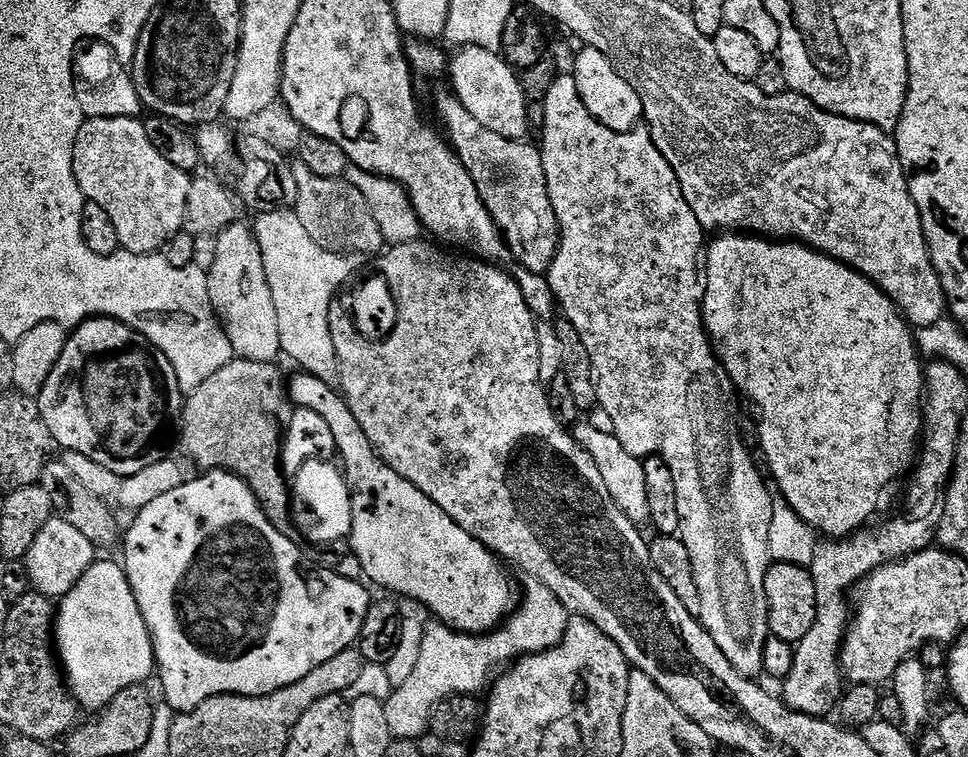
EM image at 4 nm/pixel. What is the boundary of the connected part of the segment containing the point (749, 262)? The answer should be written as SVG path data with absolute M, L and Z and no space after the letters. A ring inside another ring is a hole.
M720 234L717 237L706 248L706 283L702 305L704 329L737 393L741 397L749 396L760 407L760 416L764 419L760 424L760 448L772 471L775 491L779 495L781 492L784 495L781 496L783 503L791 506L794 514L798 514L798 518L815 528L821 537L852 536L877 519L876 511L883 506L884 500L891 498L896 483L913 471L918 460L924 427L922 405L926 399L926 368L922 363L920 349L916 347L913 329L904 315L896 309L896 303L873 280L867 280L860 272L847 268L842 262L826 254L815 252L806 244L777 242L751 234Z

